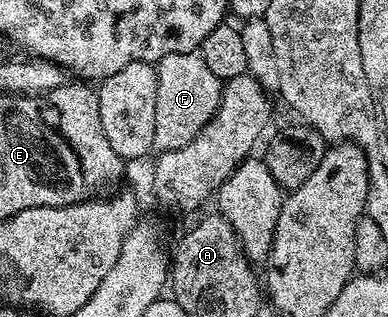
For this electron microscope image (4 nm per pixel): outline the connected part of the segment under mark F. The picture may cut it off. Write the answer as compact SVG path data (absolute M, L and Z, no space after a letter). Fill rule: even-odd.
M201 51L184 54L168 54L158 61L158 81L156 82L156 134L154 148L159 153L171 152L180 146L188 146L192 138L209 120L220 106L223 81L208 70Z

